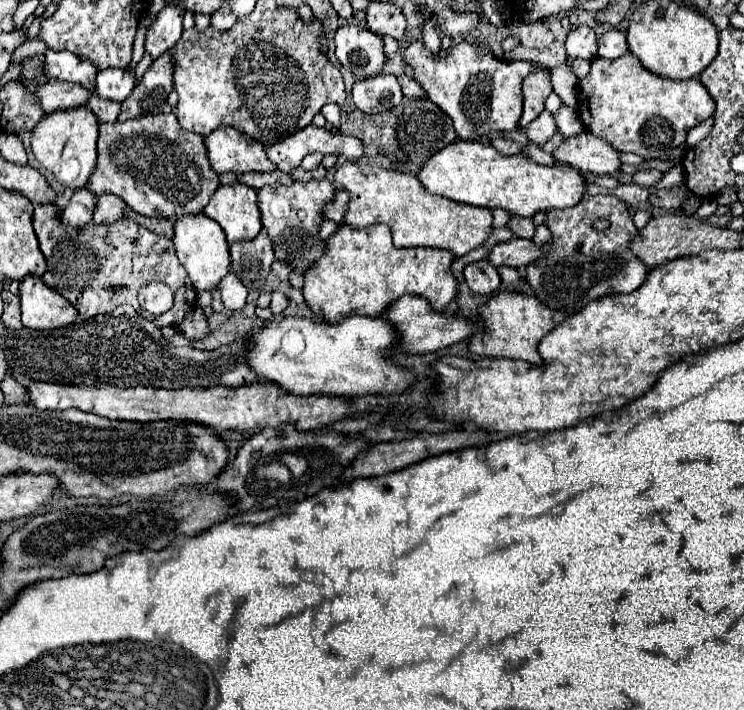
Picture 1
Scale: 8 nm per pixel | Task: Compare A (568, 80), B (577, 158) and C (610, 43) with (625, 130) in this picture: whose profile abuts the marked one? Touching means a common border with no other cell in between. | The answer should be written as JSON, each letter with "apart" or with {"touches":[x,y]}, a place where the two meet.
{"A":{"touches":[577,94]},"B":{"touches":[602,139]},"C":{"touches":[612,59]}}

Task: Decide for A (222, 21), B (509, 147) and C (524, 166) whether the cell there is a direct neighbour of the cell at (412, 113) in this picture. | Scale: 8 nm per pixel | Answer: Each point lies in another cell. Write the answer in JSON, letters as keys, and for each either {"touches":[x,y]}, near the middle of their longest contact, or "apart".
{"A":"apart","B":"apart","C":{"touches":[437,151]}}

